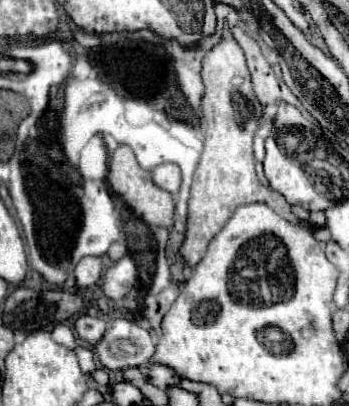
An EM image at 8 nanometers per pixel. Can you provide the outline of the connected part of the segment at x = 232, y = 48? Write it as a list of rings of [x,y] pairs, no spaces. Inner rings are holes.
[[[225,25],[221,41],[205,53],[201,79],[205,85],[203,95],[203,121],[205,121],[205,149],[201,153],[199,165],[195,169],[191,197],[189,197],[189,219],[185,243],[181,255],[189,267],[197,265],[207,251],[211,239],[223,229],[227,219],[239,205],[247,203],[267,203],[281,217],[291,223],[301,223],[293,213],[285,197],[271,187],[263,187],[255,175],[255,157],[253,157],[253,133],[257,119],[263,113],[261,103],[253,95],[251,75],[245,63],[243,49],[233,39],[229,25]]]

